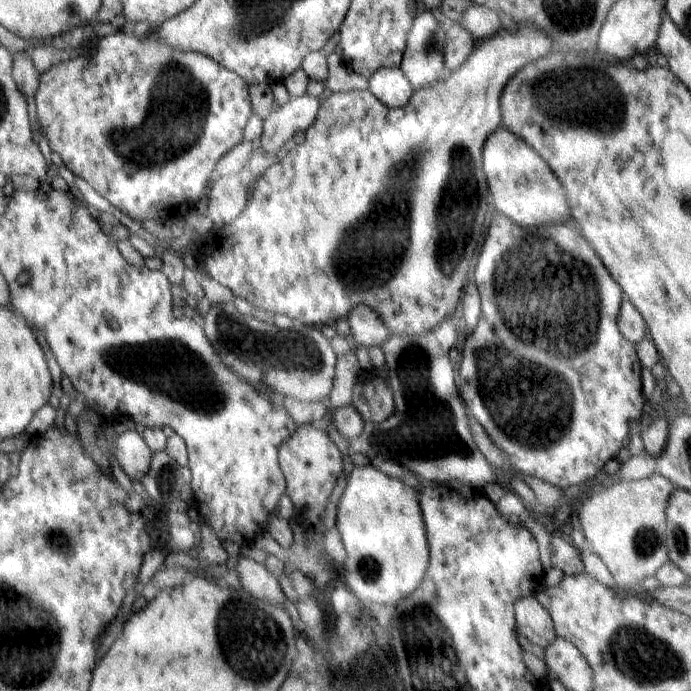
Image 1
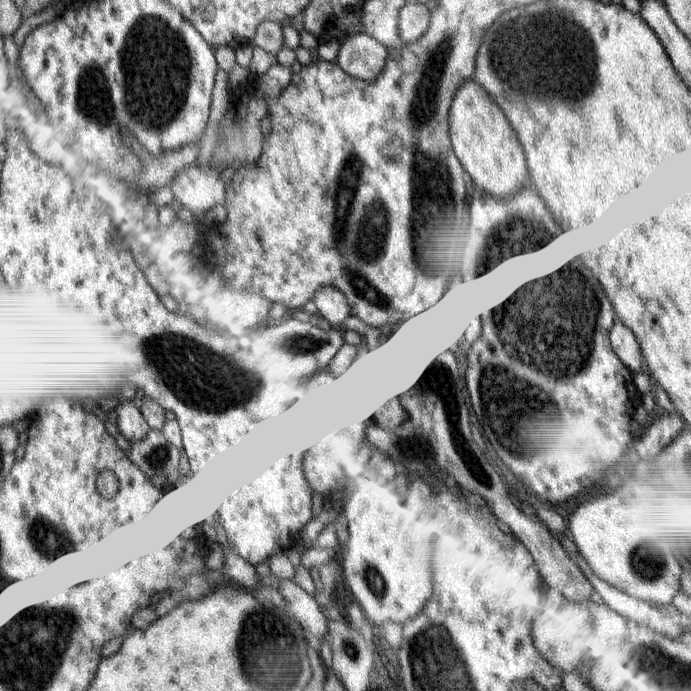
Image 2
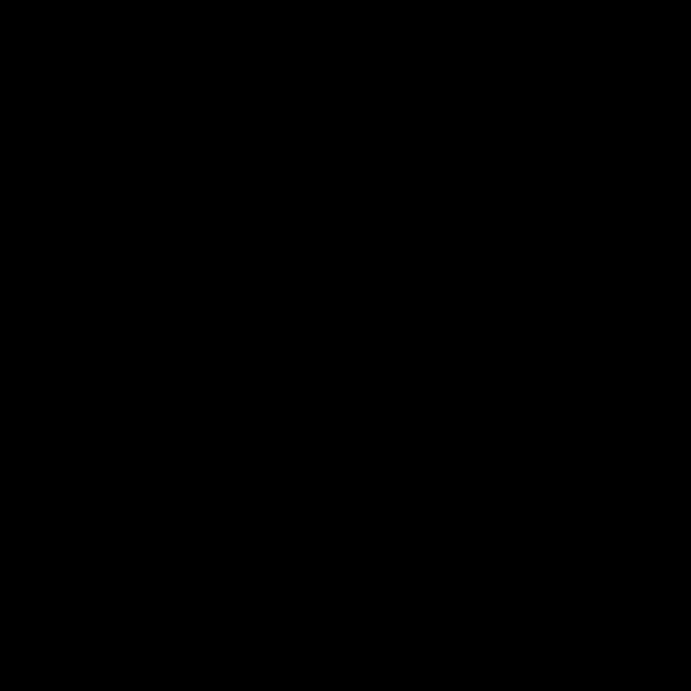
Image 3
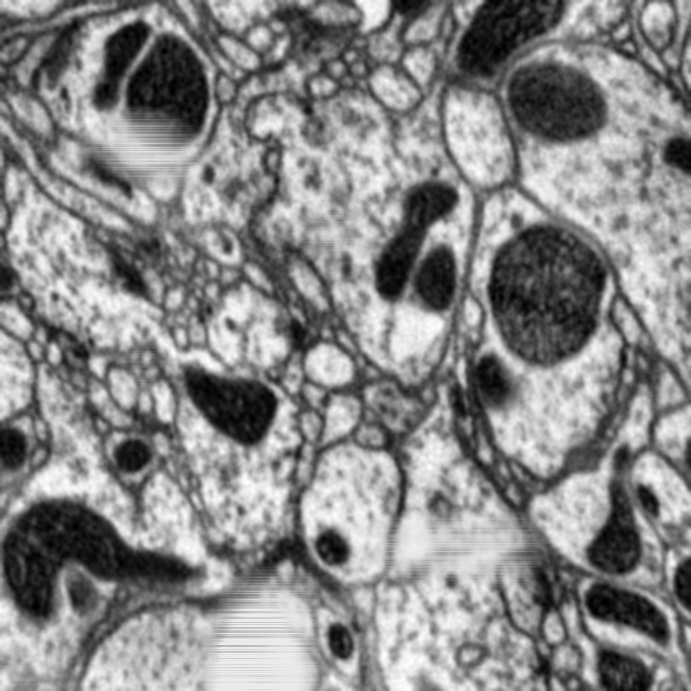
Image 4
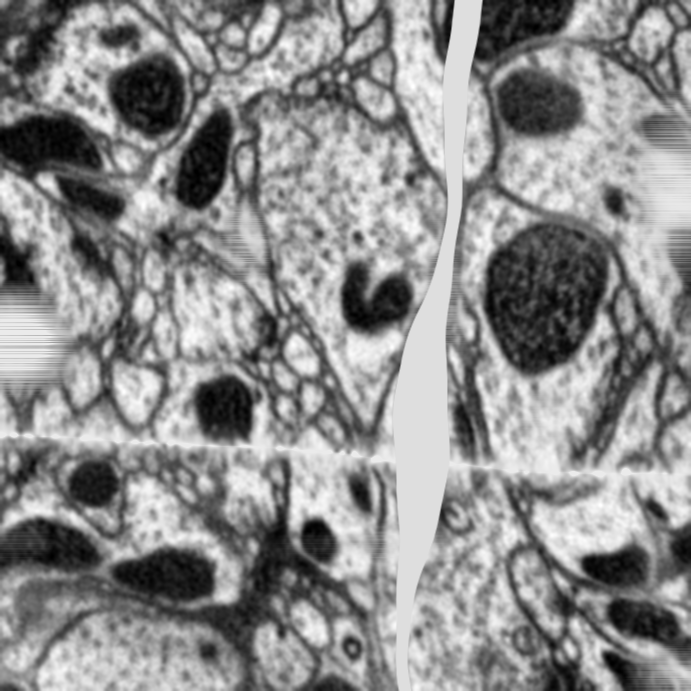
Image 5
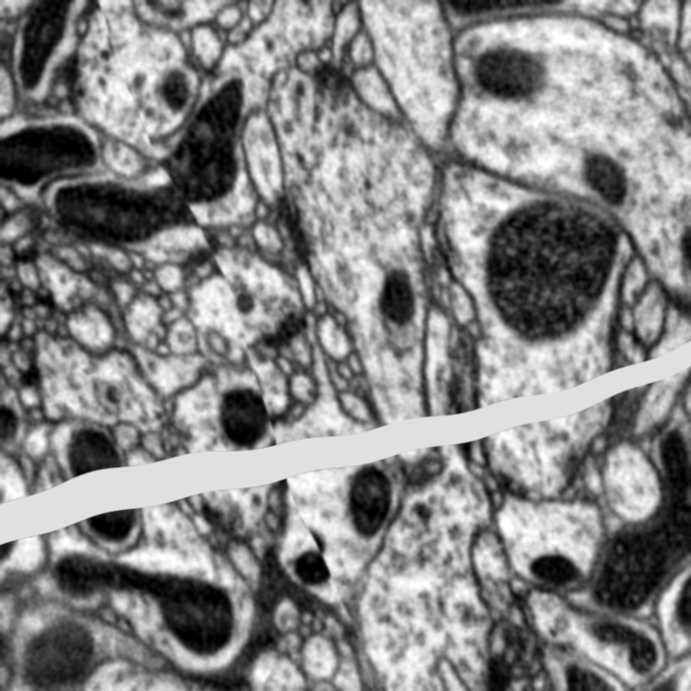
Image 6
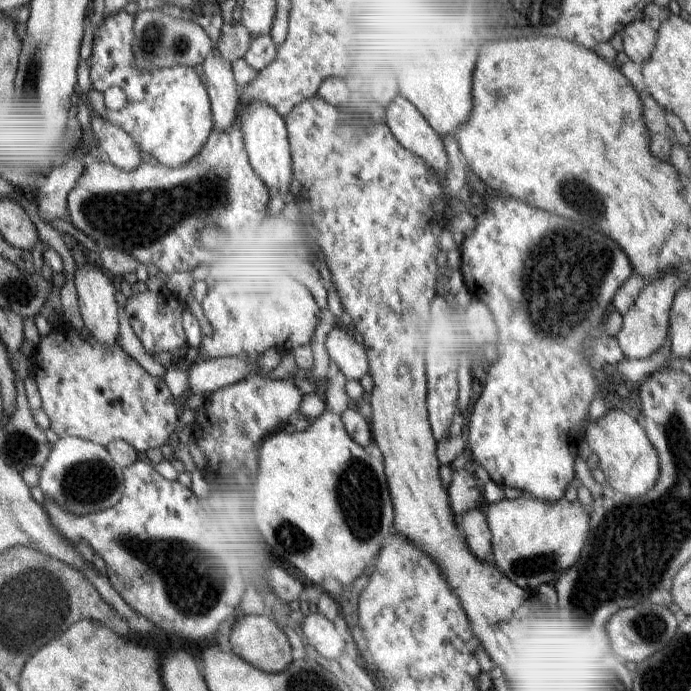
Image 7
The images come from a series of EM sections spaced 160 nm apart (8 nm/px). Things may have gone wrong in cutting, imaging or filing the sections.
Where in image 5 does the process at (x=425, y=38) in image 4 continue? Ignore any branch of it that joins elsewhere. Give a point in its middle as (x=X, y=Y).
(x=374, y=37)

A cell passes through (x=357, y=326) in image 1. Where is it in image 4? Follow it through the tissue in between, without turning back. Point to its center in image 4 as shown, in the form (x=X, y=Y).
(x=304, y=278)

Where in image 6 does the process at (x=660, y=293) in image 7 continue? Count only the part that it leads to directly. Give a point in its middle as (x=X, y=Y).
(x=651, y=310)

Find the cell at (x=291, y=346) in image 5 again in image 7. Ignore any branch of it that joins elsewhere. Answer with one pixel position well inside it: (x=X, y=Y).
(x=350, y=356)

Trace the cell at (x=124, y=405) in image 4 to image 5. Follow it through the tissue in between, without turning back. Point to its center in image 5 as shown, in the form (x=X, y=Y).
(x=80, y=370)

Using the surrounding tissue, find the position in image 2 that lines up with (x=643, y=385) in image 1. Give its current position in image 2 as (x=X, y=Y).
(x=636, y=400)

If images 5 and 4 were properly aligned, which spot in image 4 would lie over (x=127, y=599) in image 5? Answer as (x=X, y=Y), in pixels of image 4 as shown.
(x=146, y=599)

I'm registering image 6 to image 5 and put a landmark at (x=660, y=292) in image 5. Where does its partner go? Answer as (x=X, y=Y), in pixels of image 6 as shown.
(x=665, y=279)

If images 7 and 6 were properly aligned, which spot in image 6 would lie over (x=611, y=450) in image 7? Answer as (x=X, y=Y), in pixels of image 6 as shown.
(x=606, y=467)

